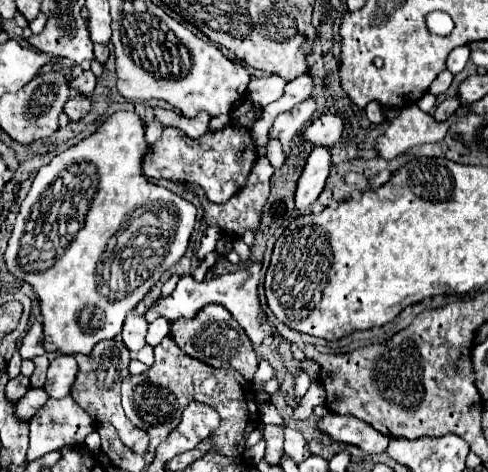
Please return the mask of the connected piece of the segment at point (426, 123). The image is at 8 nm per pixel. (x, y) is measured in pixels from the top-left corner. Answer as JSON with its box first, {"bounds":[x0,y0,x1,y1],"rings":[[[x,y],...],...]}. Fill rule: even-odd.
{"bounds":[375,104,469,160],"rings":[[[415,104],[405,106],[405,110],[399,110],[397,118],[389,120],[387,130],[375,140],[375,150],[381,158],[393,160],[413,146],[439,142],[441,138],[445,138],[453,118],[459,118],[465,114],[469,112],[465,106],[461,106],[447,122],[433,122],[433,116],[421,112],[419,106]]]}

